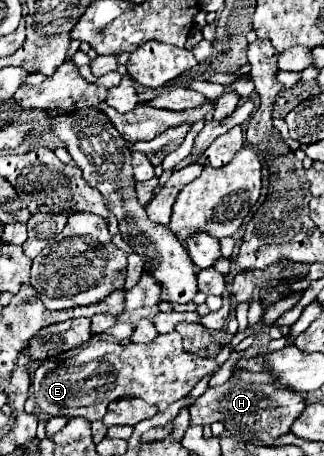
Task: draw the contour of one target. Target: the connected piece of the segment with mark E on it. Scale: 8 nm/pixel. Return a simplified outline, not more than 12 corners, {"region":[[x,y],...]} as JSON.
{"region":[[92,340],[32,380],[48,416],[102,420],[136,396],[164,412],[222,364],[182,348]]}

